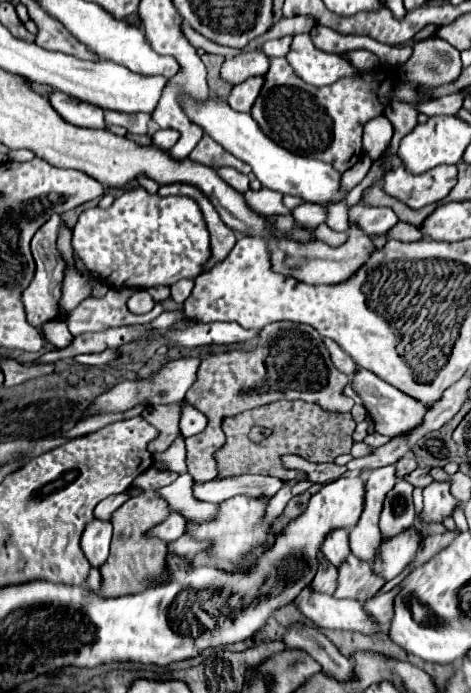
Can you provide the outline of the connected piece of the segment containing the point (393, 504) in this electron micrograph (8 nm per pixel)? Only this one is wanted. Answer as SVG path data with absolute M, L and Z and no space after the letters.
M398 480L396 486L386 494L384 510L380 514L380 532L384 540L398 536L400 532L412 528L414 524L414 504L412 504L414 486L406 480Z

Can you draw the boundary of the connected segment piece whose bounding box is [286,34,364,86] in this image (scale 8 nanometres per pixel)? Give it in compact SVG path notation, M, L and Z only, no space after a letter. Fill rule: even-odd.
M308 34L294 36L292 50L286 56L286 60L296 70L296 74L312 86L326 86L344 76L364 72L364 70L356 70L350 62L340 58L338 54L328 54L316 48Z

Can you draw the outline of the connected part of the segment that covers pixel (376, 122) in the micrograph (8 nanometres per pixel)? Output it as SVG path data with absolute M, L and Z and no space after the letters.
M378 116L370 120L364 128L364 152L372 158L378 160L378 156L388 148L390 138L392 138L392 122L386 116Z

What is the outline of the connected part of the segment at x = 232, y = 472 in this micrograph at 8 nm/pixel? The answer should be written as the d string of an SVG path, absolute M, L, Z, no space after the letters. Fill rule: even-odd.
M280 400L254 410L246 410L234 418L224 420L222 430L226 434L226 442L220 450L216 450L214 460L218 464L218 476L242 476L242 474L264 474L286 480L306 480L306 472L288 470L282 464L282 456L298 454L308 462L334 462L336 456L348 454L352 448L352 432L356 422L350 414L338 414L322 410L318 404L302 402L302 400ZM252 426L270 428L272 434L262 442L248 440L248 432Z

